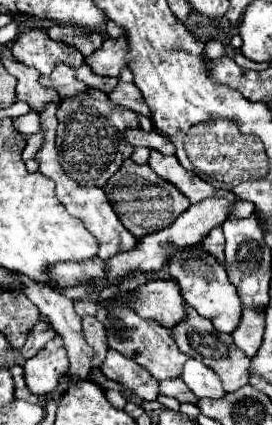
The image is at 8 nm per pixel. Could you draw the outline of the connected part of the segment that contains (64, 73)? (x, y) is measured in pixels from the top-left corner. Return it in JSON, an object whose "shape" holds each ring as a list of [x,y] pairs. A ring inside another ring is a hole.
{"shape":[[[58,64],[54,66],[50,76],[40,76],[42,86],[52,88],[60,94],[60,98],[72,98],[74,94],[80,94],[86,86],[84,82],[78,82],[74,76],[74,68],[66,66],[66,64]]]}

